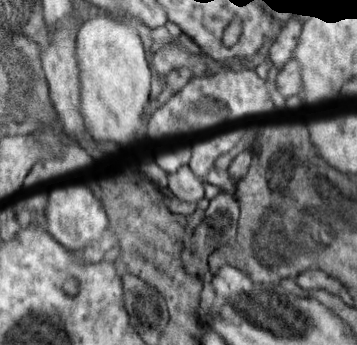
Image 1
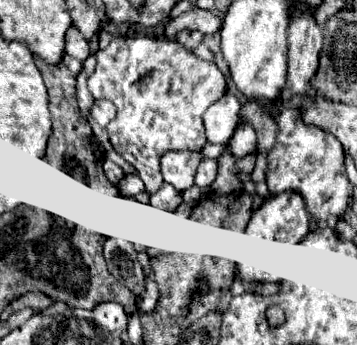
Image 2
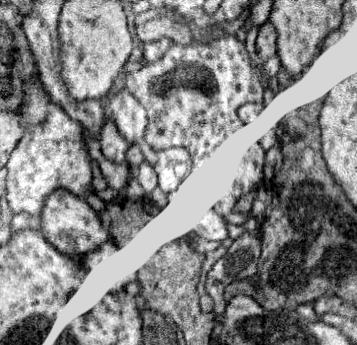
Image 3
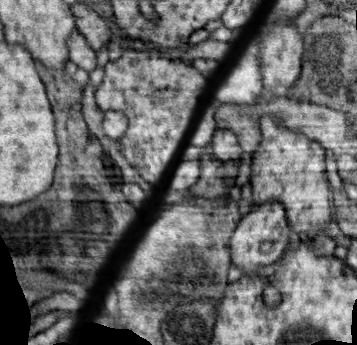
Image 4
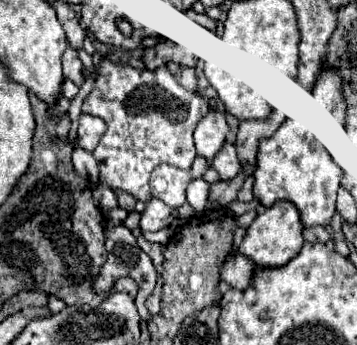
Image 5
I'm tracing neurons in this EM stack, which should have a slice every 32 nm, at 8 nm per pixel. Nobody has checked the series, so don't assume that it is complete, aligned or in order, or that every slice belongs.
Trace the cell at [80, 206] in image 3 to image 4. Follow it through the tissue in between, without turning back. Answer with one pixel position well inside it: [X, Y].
[262, 238]

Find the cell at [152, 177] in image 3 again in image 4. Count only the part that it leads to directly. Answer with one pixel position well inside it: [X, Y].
[187, 174]

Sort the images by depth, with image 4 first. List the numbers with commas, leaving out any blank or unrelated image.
4, 2, 1, 3, 5

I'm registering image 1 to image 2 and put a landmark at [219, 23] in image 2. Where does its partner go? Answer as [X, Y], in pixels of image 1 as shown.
[150, 60]

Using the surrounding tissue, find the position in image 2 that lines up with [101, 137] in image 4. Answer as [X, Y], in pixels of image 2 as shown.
[91, 119]

